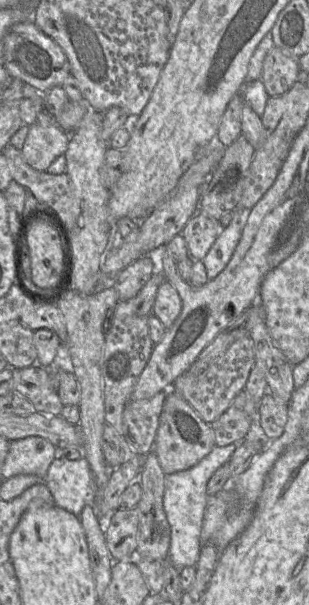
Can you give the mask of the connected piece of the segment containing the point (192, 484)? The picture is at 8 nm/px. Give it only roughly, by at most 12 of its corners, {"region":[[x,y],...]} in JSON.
{"region":[[239,442],[165,476],[168,559],[195,566],[207,483]]}

